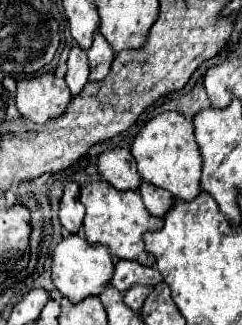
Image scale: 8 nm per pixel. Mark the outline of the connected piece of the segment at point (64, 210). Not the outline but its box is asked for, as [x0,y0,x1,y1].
[59,181,85,233]

